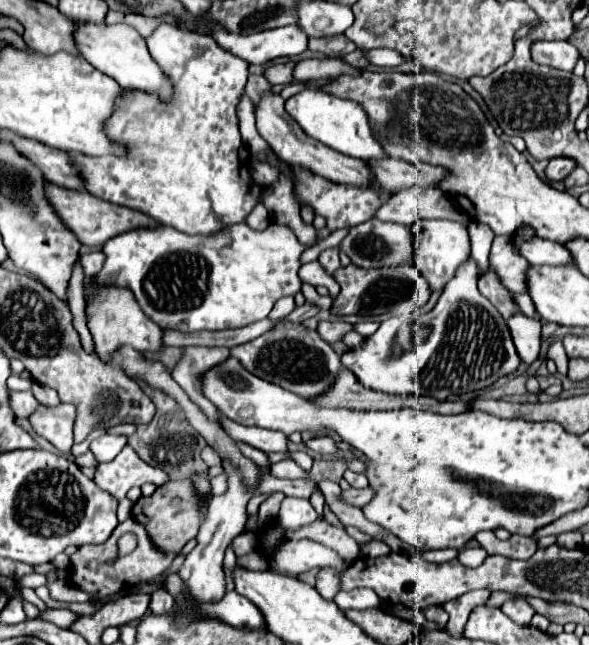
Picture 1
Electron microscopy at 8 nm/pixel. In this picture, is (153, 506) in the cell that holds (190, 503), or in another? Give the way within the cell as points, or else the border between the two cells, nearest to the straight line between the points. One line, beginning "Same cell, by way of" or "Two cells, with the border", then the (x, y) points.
Same cell, by way of (172, 509)

